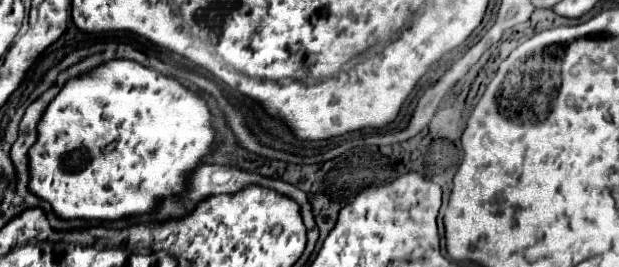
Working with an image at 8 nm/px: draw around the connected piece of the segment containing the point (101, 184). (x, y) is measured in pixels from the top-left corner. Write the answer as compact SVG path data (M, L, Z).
M113 60L87 76L69 80L47 106L39 122L39 138L29 150L29 188L47 200L61 218L119 220L151 212L157 200L183 190L187 174L209 154L211 142L213 126L205 100L183 88L177 80L137 62Z

